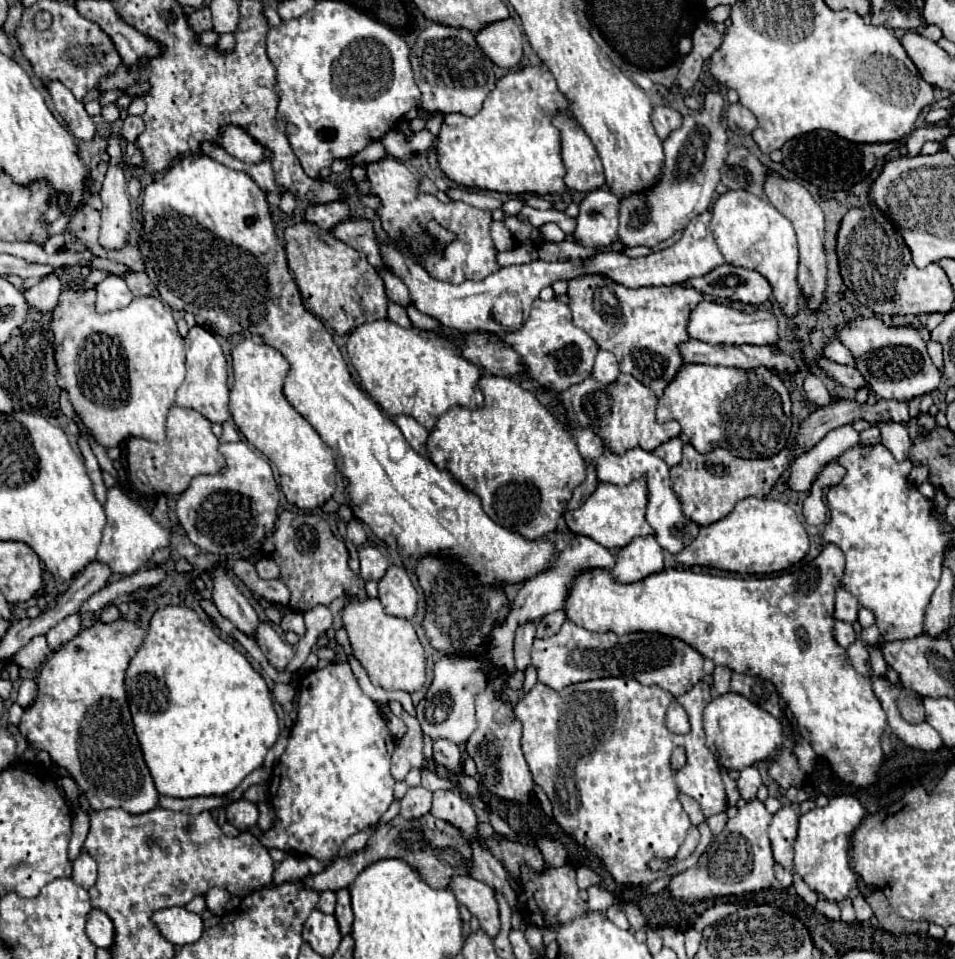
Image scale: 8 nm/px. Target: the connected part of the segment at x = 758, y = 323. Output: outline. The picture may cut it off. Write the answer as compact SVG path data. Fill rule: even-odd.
M700 301L692 311L688 319L688 335L692 339L710 343L710 345L772 345L778 341L778 321L770 311L754 311L754 313L744 313L736 311L726 305L718 303L708 303Z

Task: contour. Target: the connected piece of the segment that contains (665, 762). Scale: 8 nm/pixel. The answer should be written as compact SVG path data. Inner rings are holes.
M606 677L574 683L562 691L554 691L544 683L536 683L514 709L524 727L522 751L526 763L532 771L534 783L540 785L548 795L556 823L564 833L598 855L616 883L650 883L660 877L660 871L648 871L646 863L652 857L672 859L678 853L688 829L692 827L688 813L682 809L678 793L692 797L704 817L722 813L728 807L720 767L716 763L716 757L704 745L702 711L712 701L710 687L700 681L688 693L676 697L676 701L686 709L690 717L692 731L688 735L674 735L664 725L666 707L672 699L674 697L668 691L656 685L646 687L636 679ZM676 747L684 747L686 751L686 765L680 767L680 771L672 769L670 765L670 757Z

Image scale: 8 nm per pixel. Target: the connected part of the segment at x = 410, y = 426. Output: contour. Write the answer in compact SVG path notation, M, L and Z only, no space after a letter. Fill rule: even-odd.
M400 415L400 417L396 417L394 421L396 421L396 425L400 427L400 431L402 431L402 435L406 437L406 441L410 443L410 447L412 447L416 453L420 453L420 455L428 457L426 439L428 439L430 431L428 431L428 429L424 429L416 419L406 417L406 415Z

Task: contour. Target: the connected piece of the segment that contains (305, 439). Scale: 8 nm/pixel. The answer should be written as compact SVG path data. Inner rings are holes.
M240 337L232 347L234 385L230 391L230 413L248 443L262 451L280 473L280 487L286 499L300 509L316 509L334 493L336 463L332 449L320 439L312 425L284 397L284 379L290 363L264 341Z

